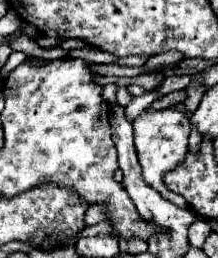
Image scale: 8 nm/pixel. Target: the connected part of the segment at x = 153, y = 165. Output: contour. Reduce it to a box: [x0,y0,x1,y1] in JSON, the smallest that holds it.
[133,108,189,206]

